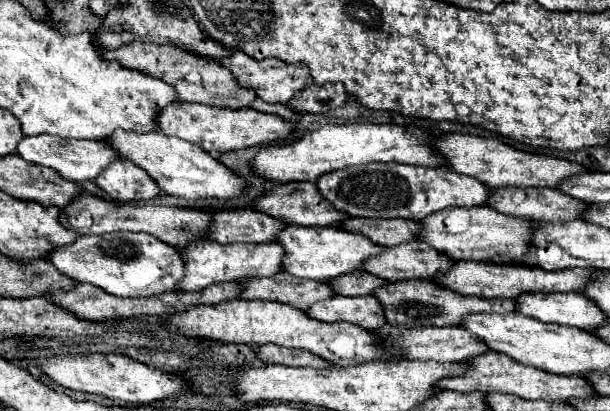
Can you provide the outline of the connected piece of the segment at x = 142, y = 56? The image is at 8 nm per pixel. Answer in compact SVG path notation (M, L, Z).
M130 43L114 51L100 51L104 59L116 59L122 67L136 69L140 73L148 73L156 79L166 81L172 85L180 97L180 101L190 103L204 103L212 107L230 107L230 109L242 109L250 107L252 101L258 97L254 91L240 87L236 83L236 77L216 59L202 59L198 55L192 55L186 49L174 47L174 45L154 45L154 43Z

